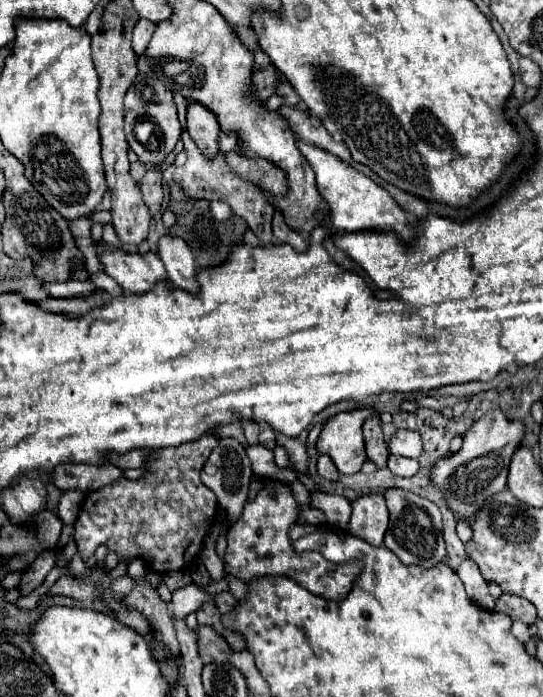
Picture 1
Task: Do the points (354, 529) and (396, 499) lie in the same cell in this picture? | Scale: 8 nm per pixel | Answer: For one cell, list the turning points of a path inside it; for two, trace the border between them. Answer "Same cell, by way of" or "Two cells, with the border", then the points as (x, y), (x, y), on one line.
Two cells, with the border (383, 491), (389, 512), (389, 524), (387, 532), (384, 536), (384, 544)

